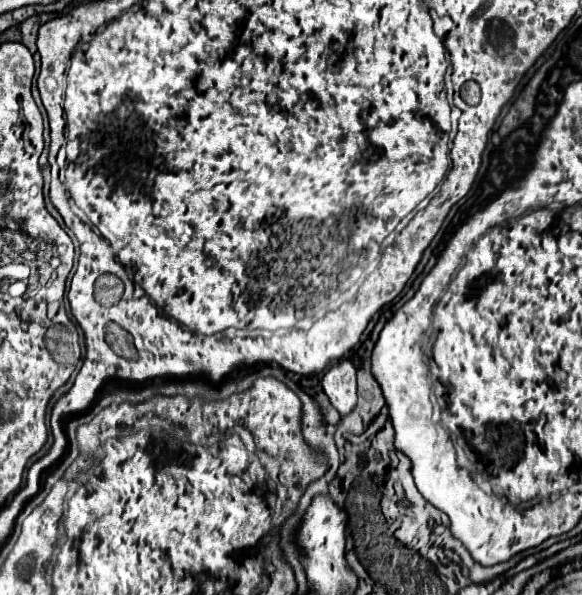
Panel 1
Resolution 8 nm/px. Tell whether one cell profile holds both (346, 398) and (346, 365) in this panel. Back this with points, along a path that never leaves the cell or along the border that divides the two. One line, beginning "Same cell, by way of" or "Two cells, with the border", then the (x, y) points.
Same cell, by way of (338, 378)

